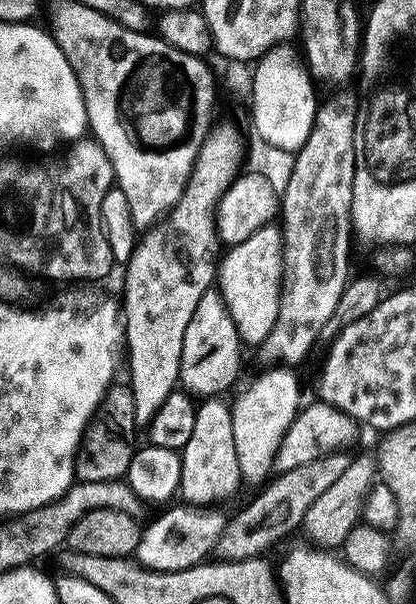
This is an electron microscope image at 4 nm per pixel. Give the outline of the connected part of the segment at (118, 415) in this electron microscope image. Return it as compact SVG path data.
M112 384L106 387L75 452L75 478L80 482L107 482L122 479L137 449L135 429L137 429L135 401L130 385Z

